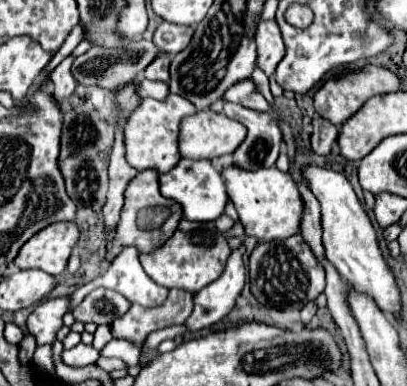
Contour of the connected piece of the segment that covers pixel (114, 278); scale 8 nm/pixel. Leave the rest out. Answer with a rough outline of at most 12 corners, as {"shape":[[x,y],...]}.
{"shape":[[135,247],[123,249],[101,277],[70,295],[72,312],[91,289],[119,291],[143,307],[169,293],[145,273]]}

